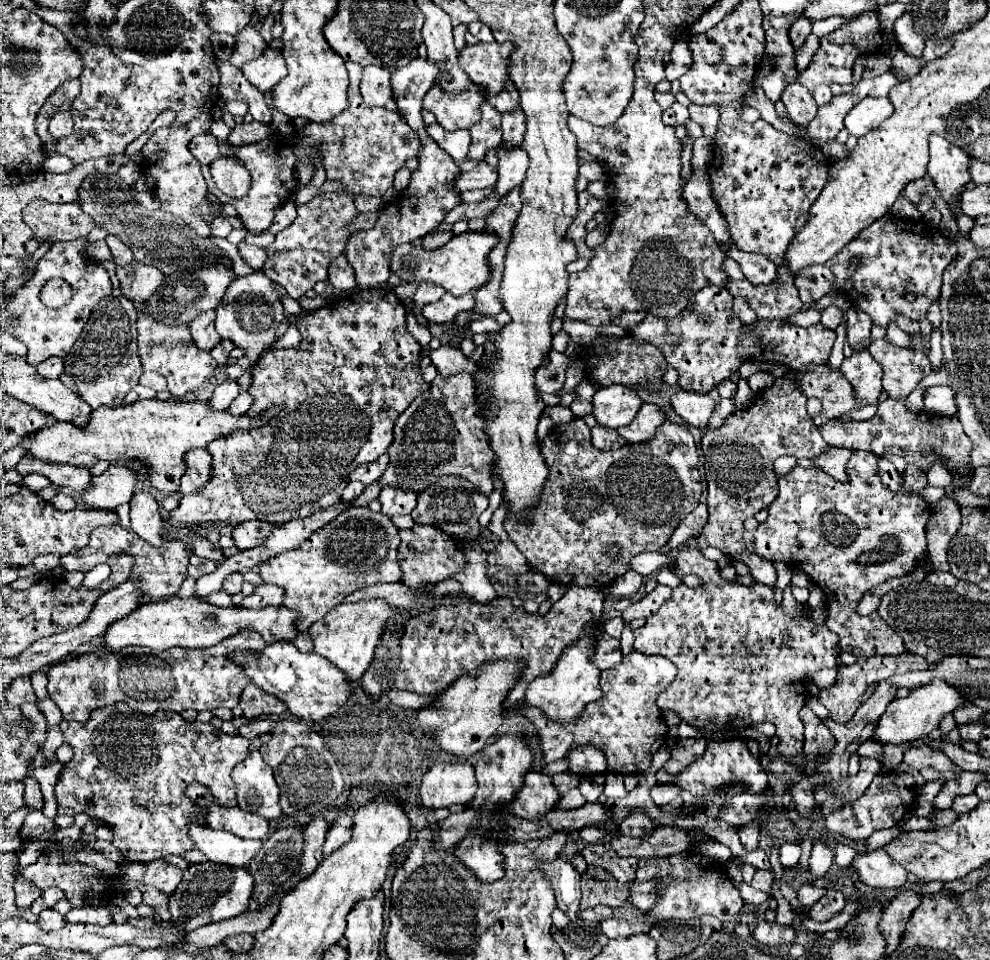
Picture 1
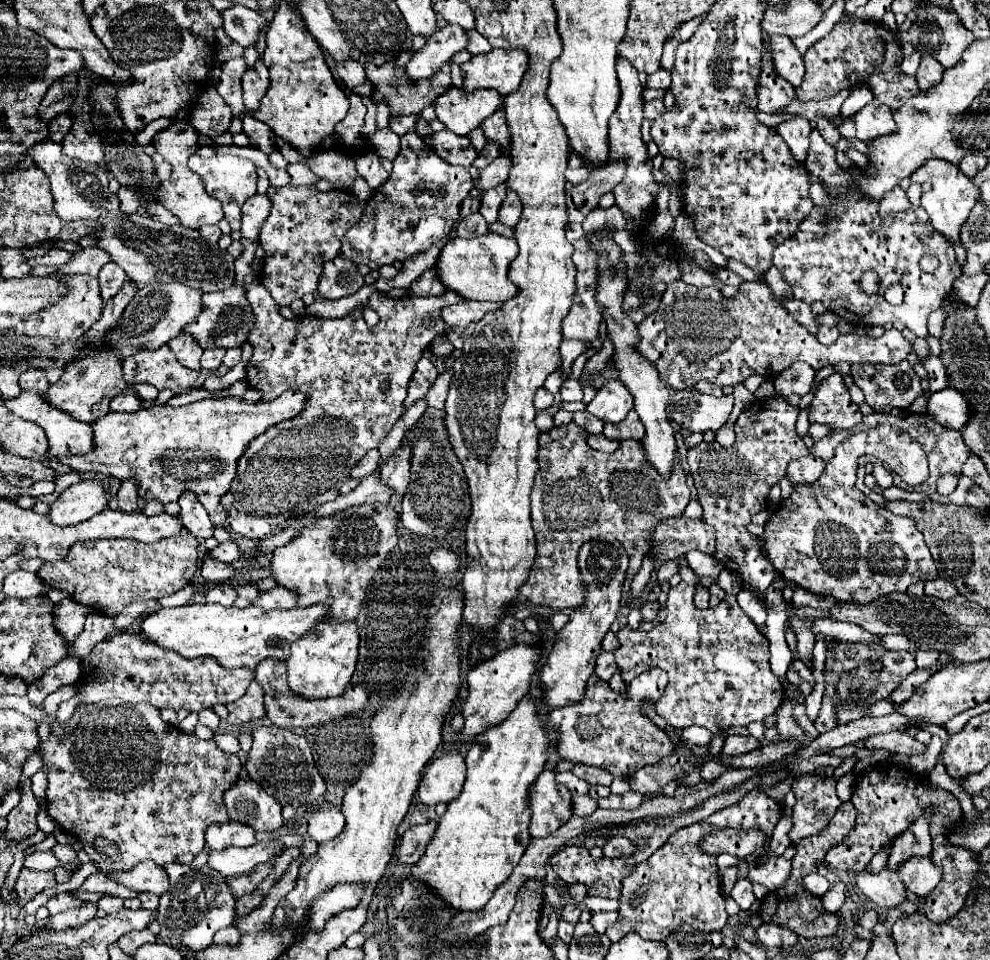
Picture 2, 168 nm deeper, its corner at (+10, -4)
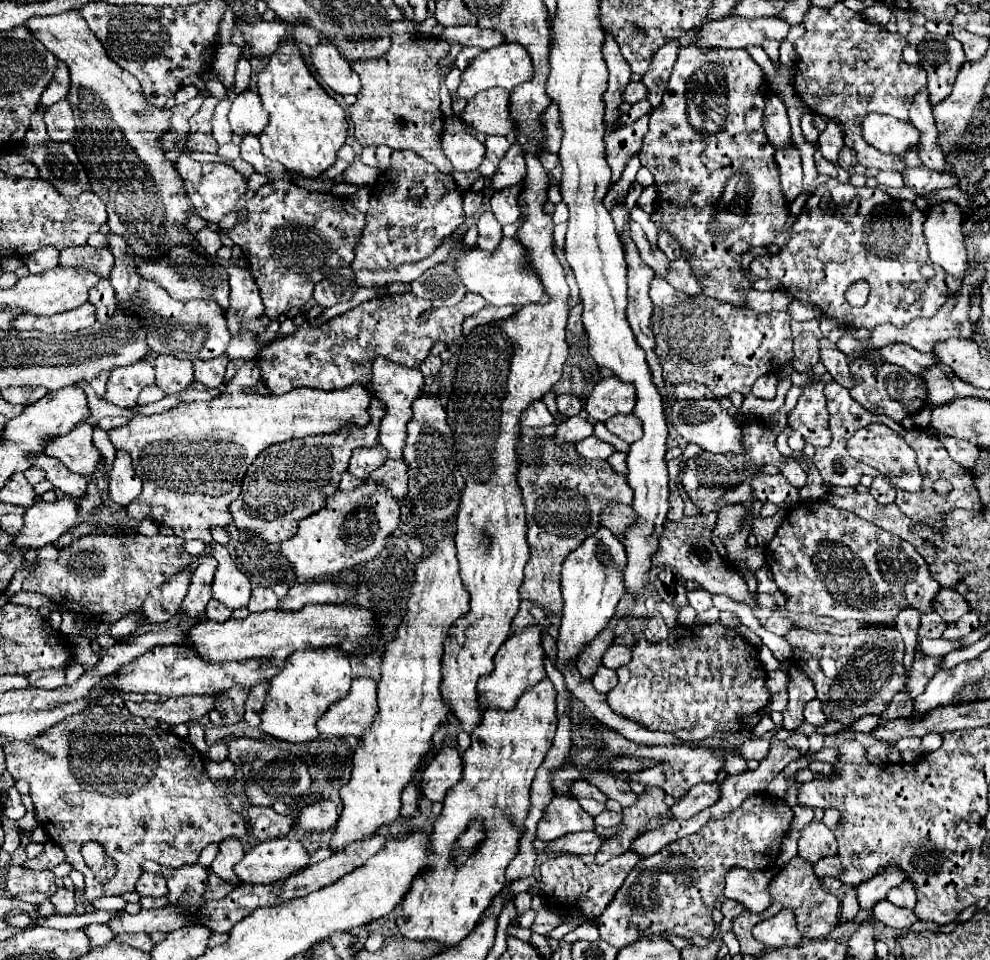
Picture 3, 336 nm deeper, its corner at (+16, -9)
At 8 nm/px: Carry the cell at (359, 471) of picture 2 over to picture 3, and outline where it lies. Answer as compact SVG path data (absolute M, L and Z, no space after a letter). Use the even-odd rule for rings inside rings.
M374 445L372 449L356 449L356 453L350 459L350 467L348 471L360 479L368 479L368 475L378 469L384 461L386 461L386 453L384 447Z

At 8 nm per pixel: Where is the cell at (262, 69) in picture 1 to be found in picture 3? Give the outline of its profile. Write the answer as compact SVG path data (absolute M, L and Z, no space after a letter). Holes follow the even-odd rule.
M246 89L236 95L232 109L230 109L230 127L234 133L244 135L244 133L262 133L262 129L268 123L268 113L264 113L260 95L252 89Z

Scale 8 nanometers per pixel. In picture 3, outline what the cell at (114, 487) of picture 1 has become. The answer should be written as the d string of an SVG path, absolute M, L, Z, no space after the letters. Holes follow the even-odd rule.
M60 497L54 503L36 501L28 507L24 515L24 527L18 537L14 537L16 545L22 547L44 547L54 543L62 533L72 529L78 523L80 507L70 497Z

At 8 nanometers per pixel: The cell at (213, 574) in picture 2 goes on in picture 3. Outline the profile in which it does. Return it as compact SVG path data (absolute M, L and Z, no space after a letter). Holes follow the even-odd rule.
M214 543L212 553L213 557L218 559L218 569L212 581L212 597L228 605L228 609L238 609L248 605L252 585L246 579L246 575L236 567L226 547Z

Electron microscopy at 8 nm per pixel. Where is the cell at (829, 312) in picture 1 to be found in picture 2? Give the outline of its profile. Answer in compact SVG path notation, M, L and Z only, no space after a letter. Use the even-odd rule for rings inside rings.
M820 326L816 336L818 336L818 342L822 342L822 344L834 344L834 340L838 340L840 332L836 330L836 326Z

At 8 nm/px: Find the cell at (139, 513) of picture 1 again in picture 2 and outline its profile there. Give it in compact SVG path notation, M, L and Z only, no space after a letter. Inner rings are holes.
M122 480L122 486L118 490L118 502L120 502L120 510L122 512L136 512L138 500L138 480Z

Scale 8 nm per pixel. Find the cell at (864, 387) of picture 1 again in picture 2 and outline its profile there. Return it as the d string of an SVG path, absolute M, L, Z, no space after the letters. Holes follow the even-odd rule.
M834 372L820 382L810 402L810 424L824 424L830 432L848 430L862 422L862 414L850 400L850 392L844 386L842 374Z

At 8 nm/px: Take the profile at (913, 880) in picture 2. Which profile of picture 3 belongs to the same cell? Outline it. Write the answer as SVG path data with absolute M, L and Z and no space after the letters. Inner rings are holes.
M904 881L902 885L888 891L888 901L894 901L894 905L914 909L916 905L916 885L912 881Z

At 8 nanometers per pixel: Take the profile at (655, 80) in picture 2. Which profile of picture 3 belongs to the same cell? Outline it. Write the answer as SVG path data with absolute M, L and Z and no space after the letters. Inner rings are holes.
M630 81L626 93L624 93L624 101L628 103L636 103L648 97L648 87L642 81Z

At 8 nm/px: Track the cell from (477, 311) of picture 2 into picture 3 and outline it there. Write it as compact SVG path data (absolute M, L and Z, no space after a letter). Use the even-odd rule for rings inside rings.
M486 305L480 313L468 317L462 323L462 331L468 333L468 331L472 331L478 325L484 325L484 323L490 323L490 321L498 321L498 319L504 319L504 317L510 317L516 311L518 311L518 307L490 307L490 305Z

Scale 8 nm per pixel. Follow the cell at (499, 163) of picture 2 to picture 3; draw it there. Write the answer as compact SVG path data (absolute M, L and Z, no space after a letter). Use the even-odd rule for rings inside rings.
M512 143L512 147L498 165L498 171L490 179L490 187L506 189L510 185L518 185L522 179L524 179L524 157L520 157L520 145Z

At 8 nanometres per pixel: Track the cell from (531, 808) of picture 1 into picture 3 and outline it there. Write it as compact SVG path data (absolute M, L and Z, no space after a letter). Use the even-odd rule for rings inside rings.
M554 793L550 805L544 809L542 819L538 821L536 839L554 841L562 835L588 829L594 829L594 819L582 811L578 801L564 793Z

